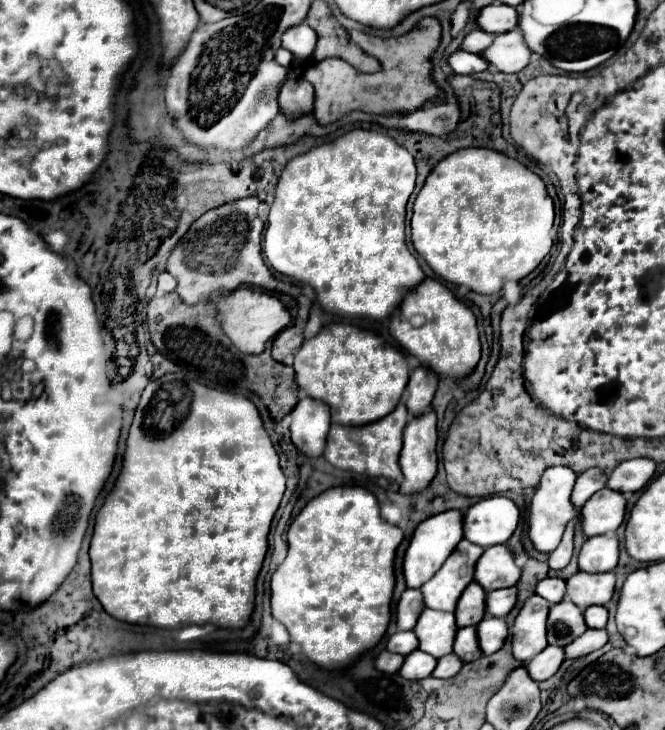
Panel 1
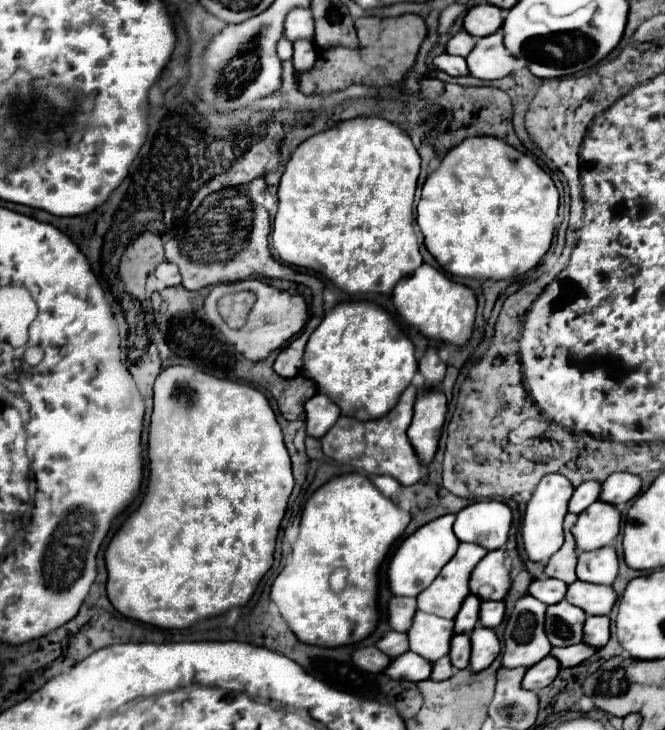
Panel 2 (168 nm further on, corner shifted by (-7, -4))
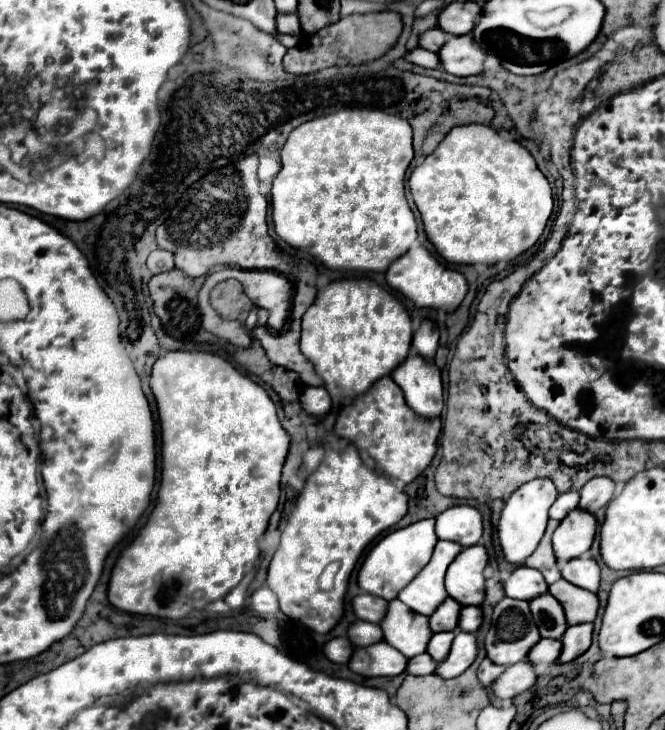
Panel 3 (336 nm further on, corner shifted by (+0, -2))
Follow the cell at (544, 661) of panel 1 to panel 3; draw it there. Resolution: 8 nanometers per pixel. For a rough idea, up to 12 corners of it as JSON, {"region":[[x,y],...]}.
{"region":[[528,661],[506,667],[494,681],[492,695],[514,699],[536,683]]}

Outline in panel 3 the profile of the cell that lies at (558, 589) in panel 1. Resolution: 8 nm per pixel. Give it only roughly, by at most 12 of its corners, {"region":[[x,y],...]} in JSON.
{"region":[[518,567],[504,581],[512,599],[534,599],[548,593],[540,571]]}

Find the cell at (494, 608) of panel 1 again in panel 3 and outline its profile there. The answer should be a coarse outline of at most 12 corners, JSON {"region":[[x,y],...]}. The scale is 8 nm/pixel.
{"region":[[462,607],[458,627],[480,629],[484,613],[480,607]]}

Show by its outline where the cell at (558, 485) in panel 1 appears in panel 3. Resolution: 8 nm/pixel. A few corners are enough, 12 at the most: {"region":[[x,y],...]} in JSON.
{"region":[[552,479],[510,495],[498,523],[510,563],[536,551],[558,497]]}

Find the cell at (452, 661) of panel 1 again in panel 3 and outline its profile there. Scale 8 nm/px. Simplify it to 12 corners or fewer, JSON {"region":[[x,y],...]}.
{"region":[[428,653],[410,659],[406,673],[430,675],[436,661]]}

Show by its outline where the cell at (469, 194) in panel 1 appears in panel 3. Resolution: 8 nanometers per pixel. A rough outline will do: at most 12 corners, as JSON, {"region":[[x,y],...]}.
{"region":[[454,127],[410,175],[446,263],[528,251],[552,213],[534,157]]}

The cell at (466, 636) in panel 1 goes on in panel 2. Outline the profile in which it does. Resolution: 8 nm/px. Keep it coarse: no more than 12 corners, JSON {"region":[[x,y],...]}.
{"region":[[453,635],[451,665],[467,667],[471,655],[469,635]]}

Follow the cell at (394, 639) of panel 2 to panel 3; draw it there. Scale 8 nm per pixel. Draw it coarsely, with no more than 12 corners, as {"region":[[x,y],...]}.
{"region":[[368,621],[352,625],[348,635],[356,647],[384,639],[380,625]]}

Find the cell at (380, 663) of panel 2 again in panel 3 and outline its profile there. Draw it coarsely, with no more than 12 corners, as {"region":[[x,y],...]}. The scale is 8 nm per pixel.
{"region":[[336,637],[324,645],[326,657],[334,663],[348,663],[352,643]]}

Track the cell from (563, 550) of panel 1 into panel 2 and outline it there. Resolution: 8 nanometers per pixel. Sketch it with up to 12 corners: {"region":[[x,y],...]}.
{"region":[[565,515],[565,543],[545,565],[545,575],[563,583],[577,581],[577,549],[571,525],[577,517]]}

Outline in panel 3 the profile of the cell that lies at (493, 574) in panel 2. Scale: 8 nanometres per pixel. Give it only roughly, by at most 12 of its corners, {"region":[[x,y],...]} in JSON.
{"region":[[482,545],[464,549],[446,573],[460,605],[484,603]]}

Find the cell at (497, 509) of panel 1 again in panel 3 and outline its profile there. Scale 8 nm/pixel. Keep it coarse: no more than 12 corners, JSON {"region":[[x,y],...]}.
{"region":[[456,505],[436,517],[438,539],[482,539],[482,513]]}

